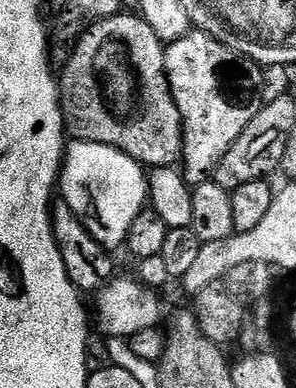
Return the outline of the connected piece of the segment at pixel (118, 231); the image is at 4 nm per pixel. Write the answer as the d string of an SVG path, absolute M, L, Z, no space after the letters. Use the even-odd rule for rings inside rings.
M74 140L67 145L62 160L60 198L80 216L94 239L114 252L125 245L133 220L149 201L148 174L139 162L116 148Z

